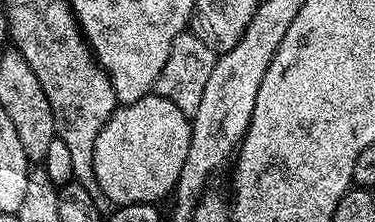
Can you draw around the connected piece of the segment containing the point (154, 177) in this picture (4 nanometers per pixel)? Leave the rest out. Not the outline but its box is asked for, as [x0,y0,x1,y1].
[94,93,192,205]

